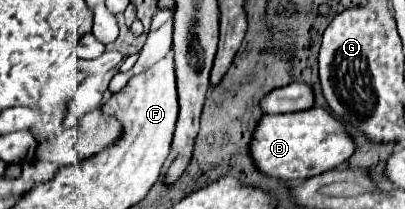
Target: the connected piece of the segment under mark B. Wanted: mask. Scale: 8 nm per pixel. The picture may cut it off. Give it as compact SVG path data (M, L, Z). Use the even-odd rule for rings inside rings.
M310 108L292 114L264 116L254 132L252 158L256 166L274 178L282 180L306 180L338 168L348 162L356 150L356 142L340 120L336 120L326 108Z

